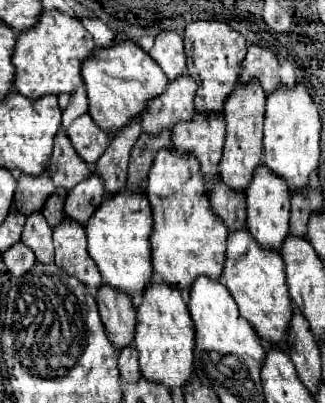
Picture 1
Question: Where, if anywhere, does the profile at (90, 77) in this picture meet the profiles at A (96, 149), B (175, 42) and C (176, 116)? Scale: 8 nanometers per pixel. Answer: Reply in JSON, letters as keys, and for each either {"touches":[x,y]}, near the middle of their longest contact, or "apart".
{"A":{"touches":[96,125]},"B":{"touches":[159,66]},"C":{"touches":[154,98]}}

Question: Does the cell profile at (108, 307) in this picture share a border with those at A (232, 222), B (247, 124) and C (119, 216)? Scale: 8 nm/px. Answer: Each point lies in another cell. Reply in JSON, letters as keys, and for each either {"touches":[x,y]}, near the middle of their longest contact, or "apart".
{"A":"apart","B":"apart","C":{"touches":[118,291]}}

